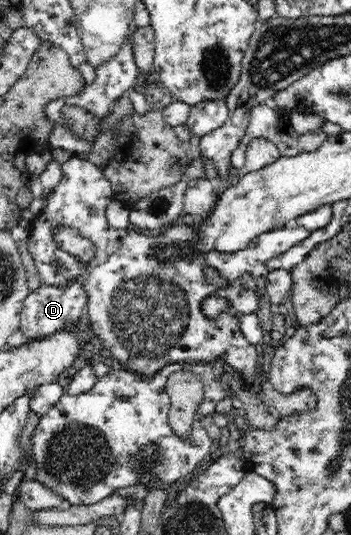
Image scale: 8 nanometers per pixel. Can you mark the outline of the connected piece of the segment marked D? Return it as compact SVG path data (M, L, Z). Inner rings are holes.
M79 279L67 283L65 287L47 287L40 282L38 289L29 291L20 317L19 329L23 331L24 345L38 342L57 331L74 331L77 327L82 327L79 322L86 305L87 291L83 290L83 283L79 282Z

